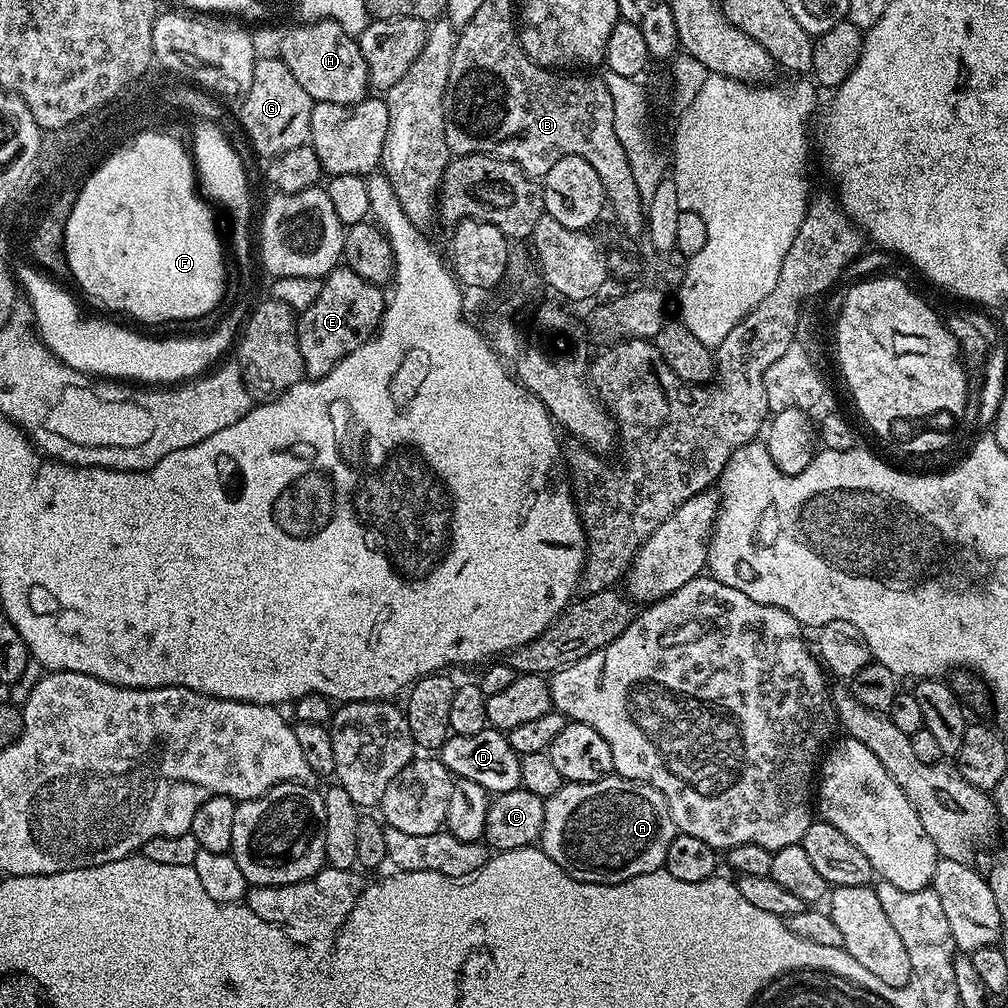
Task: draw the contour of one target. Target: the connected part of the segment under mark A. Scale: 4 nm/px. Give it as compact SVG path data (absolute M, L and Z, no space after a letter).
M613 774L598 782L565 782L558 794L544 802L544 821L538 844L551 860L567 868L577 880L615 884L617 880L629 880L638 874L661 871L666 862L666 850L670 850L670 842L674 842L677 834L666 798L657 788Z

